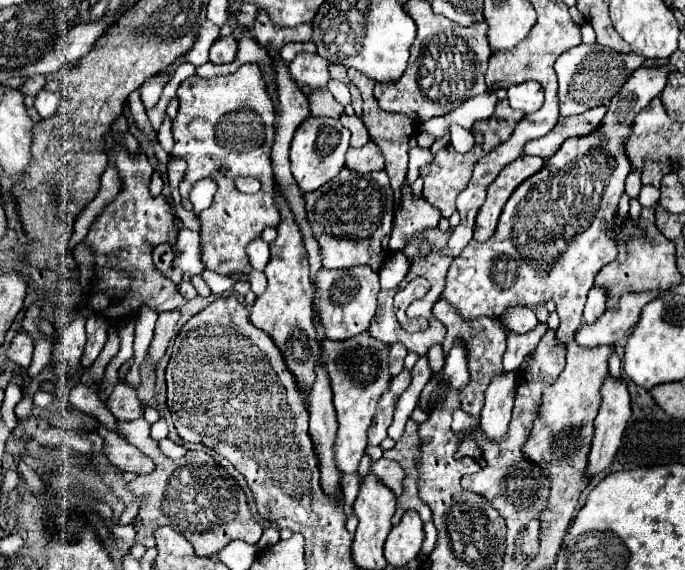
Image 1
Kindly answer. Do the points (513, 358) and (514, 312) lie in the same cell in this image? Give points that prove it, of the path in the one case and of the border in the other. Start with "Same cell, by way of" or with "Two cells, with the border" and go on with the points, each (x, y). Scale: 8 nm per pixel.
Two cells, with the border (508, 332), (518, 334), (528, 333), (529, 331), (532, 331), (540, 323)

